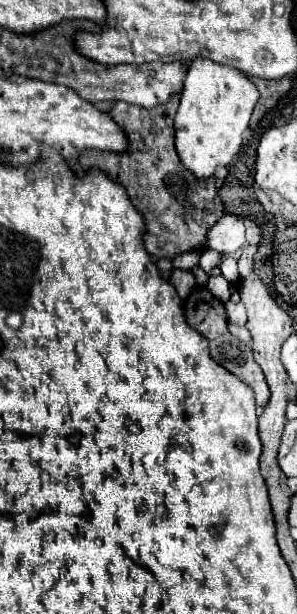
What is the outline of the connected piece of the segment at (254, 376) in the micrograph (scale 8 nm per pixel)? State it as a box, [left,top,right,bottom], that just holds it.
[184,289,270,407]

